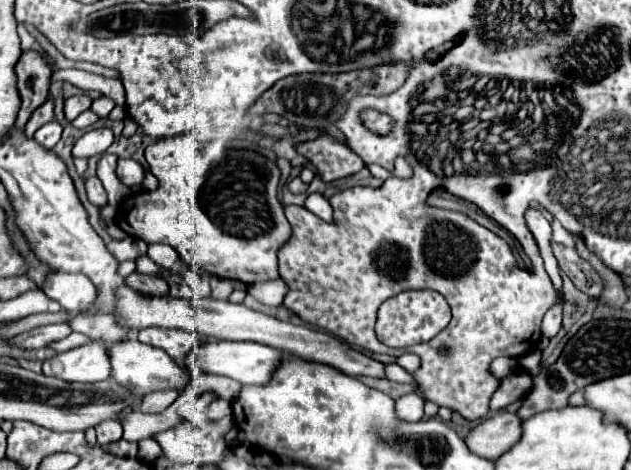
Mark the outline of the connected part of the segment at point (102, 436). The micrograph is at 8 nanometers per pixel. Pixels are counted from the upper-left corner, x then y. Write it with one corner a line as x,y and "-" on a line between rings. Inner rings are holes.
105,420
103,424
99,422
99,424
95,426
95,432
97,432
97,442
99,442
101,446
105,446
105,444
109,444
109,442
115,442
115,440
119,440
119,438
121,438
121,424
119,424
117,420
-
107,422
113,422
113,424
115,424
115,426
109,426
109,428
113,428
113,430
105,430
105,428
103,428
103,424
107,424

